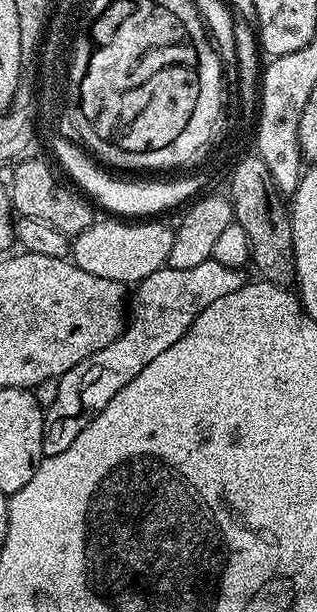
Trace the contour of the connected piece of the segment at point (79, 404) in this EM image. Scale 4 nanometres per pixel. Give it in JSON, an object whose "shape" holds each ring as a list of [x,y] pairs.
{"shape":[[[210,259],[183,270],[166,267],[136,282],[134,289],[137,290],[131,293],[131,316],[115,343],[107,343],[107,347],[95,351],[95,355],[83,359],[83,363],[71,367],[71,371],[59,378],[59,395],[55,395],[55,403],[44,410],[42,457],[67,451],[67,447],[75,443],[79,431],[95,420],[99,411],[103,411],[147,363],[163,355],[167,347],[179,343],[191,323],[195,323],[197,316],[207,311],[215,299],[223,299],[223,295],[239,291],[239,287],[247,284],[245,275],[245,269],[223,267],[223,263]]]}

